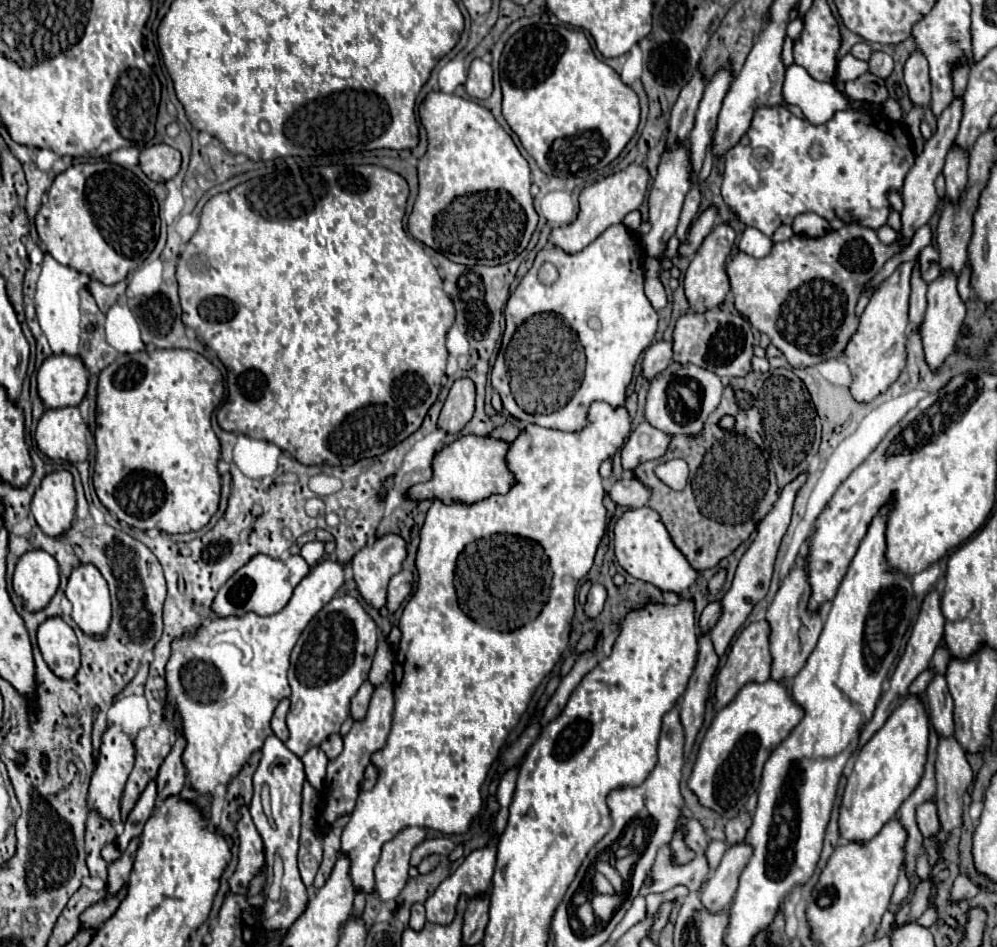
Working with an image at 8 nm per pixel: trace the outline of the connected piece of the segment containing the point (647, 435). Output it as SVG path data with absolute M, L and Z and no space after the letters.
M647 421L641 423L629 435L629 441L621 449L623 469L633 471L639 463L661 457L667 451L667 445L669 445L669 435L667 433L651 427Z

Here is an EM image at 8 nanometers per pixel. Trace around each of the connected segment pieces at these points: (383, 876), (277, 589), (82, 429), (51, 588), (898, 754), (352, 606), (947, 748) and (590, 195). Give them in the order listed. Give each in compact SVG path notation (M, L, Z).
M405 827L395 835L395 839L387 841L381 849L381 857L375 865L375 887L381 895L381 901L387 903L397 899L401 889L405 887L409 875L409 855L411 851L425 839L425 829L421 827Z
M255 555L255 559L249 559L223 587L219 587L215 595L215 603L211 605L213 617L241 617L249 611L257 615L273 615L281 611L287 601L293 595L293 589L299 585L299 581L309 573L309 565L301 555L291 555L287 561L271 559L269 555Z
M77 407L47 409L37 423L35 443L49 459L79 463L87 459L87 425Z
M37 549L25 553L13 575L13 589L25 601L27 611L41 611L59 587L59 567L55 559Z
M909 695L889 715L887 723L863 745L855 759L839 815L839 833L843 839L869 841L897 813L901 803L913 793L923 775L927 743L929 713L919 695Z
M337 595L305 627L291 651L289 685L291 707L287 713L287 749L303 757L307 747L319 747L349 717L349 701L367 679L377 649L377 625L361 603L349 595Z
M955 737L941 739L937 749L937 795L933 803L947 833L963 827L963 795L967 793L973 773L965 759L965 751Z
M631 163L627 169L617 171L593 185L587 185L581 195L579 195L579 213L577 219L565 227L559 227L553 231L549 243L561 247L567 253L577 253L581 249L585 249L591 241L595 241L609 225L613 223L621 223L623 217L629 211L639 209L639 205L645 199L645 191L647 191L647 183L649 183L649 171L645 165L641 163Z

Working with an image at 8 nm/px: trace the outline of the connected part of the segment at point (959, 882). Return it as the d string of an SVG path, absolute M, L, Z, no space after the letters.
M961 871L959 877L955 879L953 889L951 889L951 897L953 897L953 901L959 901L959 899L973 899L979 891L981 891L981 887L969 879L967 871Z

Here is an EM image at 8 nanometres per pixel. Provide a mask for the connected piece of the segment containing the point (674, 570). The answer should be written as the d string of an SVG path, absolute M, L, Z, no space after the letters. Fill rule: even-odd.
M649 507L629 509L617 519L613 533L615 533L615 557L619 565L633 577L653 583L661 591L673 591L673 593L683 593L697 581L697 571L673 545L657 511Z

